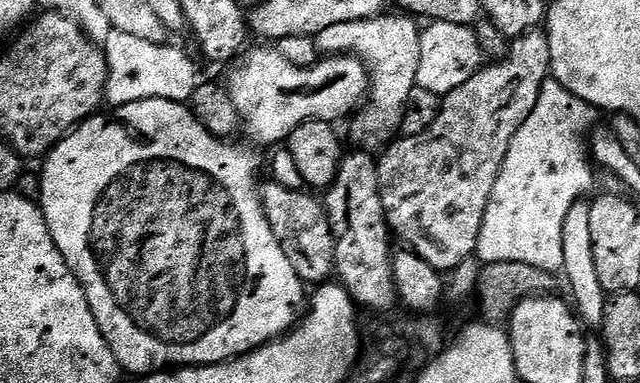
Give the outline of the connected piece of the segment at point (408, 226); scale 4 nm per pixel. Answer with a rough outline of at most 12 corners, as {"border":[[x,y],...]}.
{"border":[[513,37],[377,161],[390,230],[434,269],[478,249],[500,166],[551,75]]}

